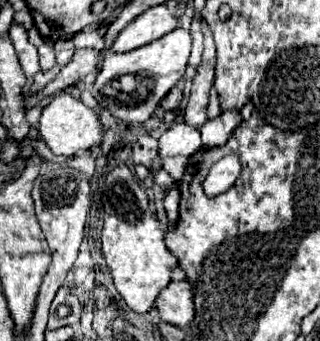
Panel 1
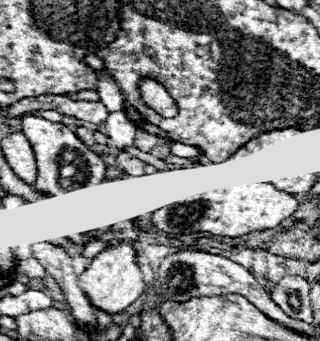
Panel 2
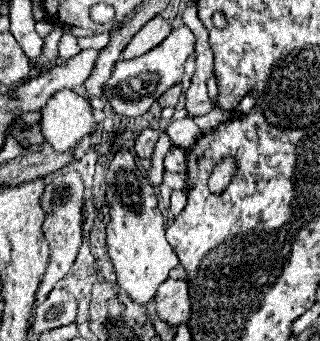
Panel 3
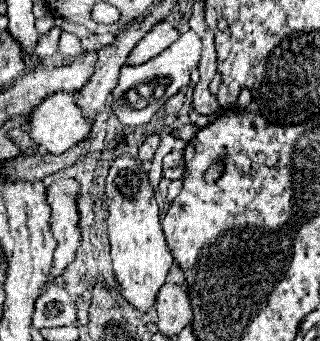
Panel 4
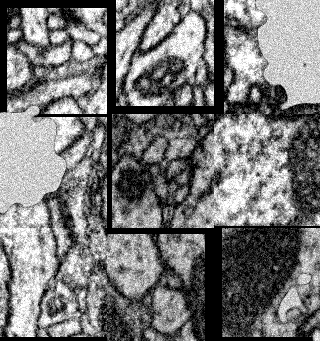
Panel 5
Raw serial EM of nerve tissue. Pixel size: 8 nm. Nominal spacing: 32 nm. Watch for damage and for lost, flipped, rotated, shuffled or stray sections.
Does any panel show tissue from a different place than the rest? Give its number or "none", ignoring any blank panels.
none

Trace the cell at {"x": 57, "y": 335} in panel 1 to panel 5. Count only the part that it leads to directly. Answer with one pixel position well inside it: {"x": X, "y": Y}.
{"x": 70, "y": 327}

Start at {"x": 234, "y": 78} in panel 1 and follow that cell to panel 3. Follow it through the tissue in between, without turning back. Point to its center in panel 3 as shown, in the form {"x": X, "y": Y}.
{"x": 290, "y": 44}

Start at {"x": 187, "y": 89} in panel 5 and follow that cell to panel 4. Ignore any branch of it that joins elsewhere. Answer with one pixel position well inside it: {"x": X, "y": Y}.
{"x": 174, "y": 105}

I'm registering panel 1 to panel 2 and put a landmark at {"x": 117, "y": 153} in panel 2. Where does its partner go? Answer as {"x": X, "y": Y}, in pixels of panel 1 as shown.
{"x": 154, "y": 135}

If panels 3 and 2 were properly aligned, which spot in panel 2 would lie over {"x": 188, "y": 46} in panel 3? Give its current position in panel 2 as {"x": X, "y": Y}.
{"x": 37, "y": 116}

